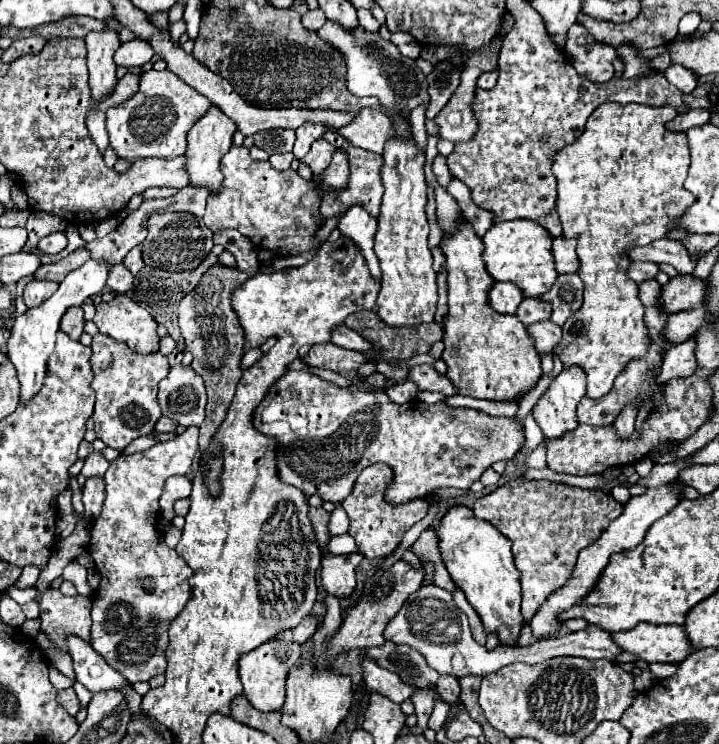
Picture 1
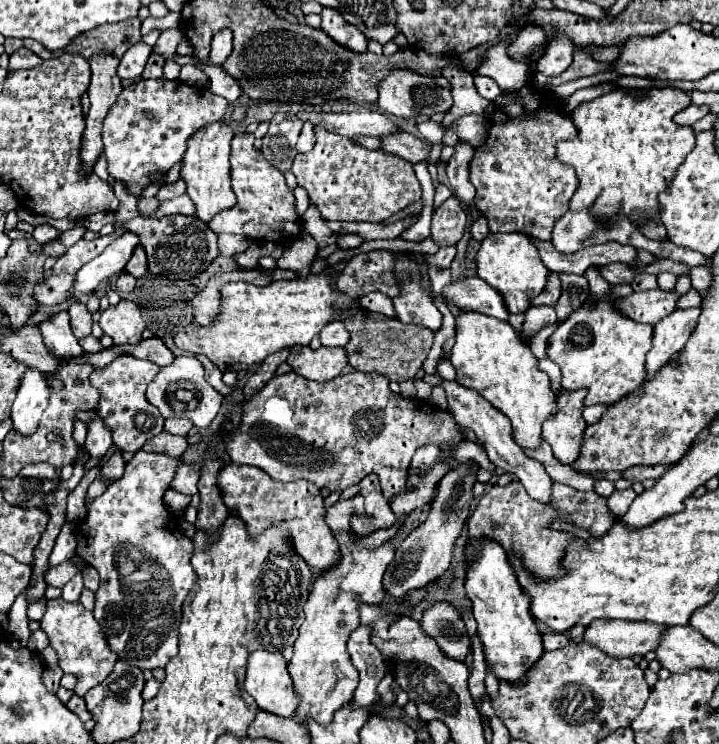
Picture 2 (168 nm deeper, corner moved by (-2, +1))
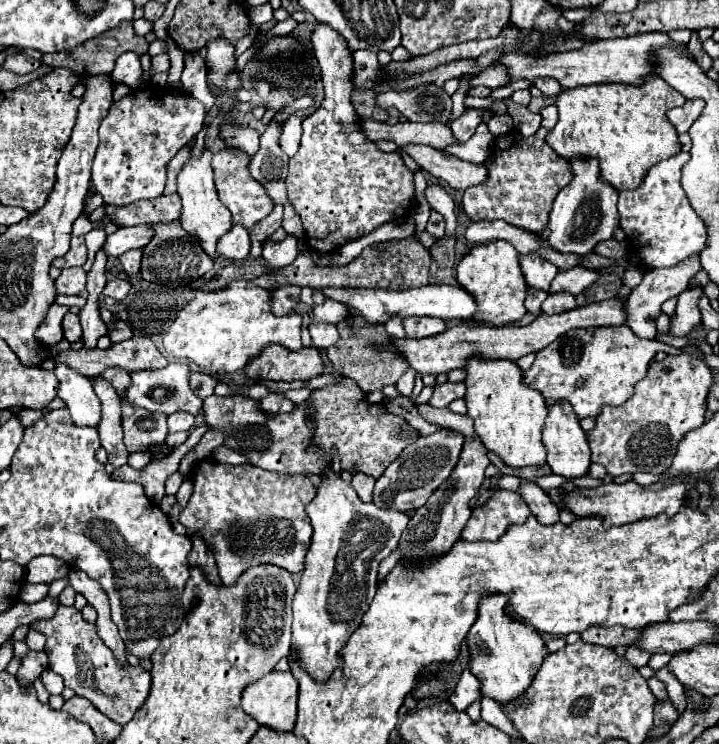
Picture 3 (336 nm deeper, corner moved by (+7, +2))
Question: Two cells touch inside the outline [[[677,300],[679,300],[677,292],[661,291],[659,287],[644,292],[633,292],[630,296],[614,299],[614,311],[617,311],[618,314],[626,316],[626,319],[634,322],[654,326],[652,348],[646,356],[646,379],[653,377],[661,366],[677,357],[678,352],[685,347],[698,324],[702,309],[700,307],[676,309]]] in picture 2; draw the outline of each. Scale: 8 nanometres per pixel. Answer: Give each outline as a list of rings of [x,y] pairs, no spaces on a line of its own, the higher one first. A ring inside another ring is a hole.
[[[659,287],[644,292],[633,292],[630,296],[616,298],[614,311],[640,324],[654,326],[664,316],[675,312],[677,292],[661,291]]]
[[[700,307],[687,308],[685,310],[675,309],[675,312],[669,314],[669,316],[664,316],[662,320],[657,321],[657,324],[654,324],[652,348],[646,356],[646,379],[653,377],[661,366],[668,364],[670,360],[677,357],[678,352],[685,347],[691,333],[695,330],[701,311]]]

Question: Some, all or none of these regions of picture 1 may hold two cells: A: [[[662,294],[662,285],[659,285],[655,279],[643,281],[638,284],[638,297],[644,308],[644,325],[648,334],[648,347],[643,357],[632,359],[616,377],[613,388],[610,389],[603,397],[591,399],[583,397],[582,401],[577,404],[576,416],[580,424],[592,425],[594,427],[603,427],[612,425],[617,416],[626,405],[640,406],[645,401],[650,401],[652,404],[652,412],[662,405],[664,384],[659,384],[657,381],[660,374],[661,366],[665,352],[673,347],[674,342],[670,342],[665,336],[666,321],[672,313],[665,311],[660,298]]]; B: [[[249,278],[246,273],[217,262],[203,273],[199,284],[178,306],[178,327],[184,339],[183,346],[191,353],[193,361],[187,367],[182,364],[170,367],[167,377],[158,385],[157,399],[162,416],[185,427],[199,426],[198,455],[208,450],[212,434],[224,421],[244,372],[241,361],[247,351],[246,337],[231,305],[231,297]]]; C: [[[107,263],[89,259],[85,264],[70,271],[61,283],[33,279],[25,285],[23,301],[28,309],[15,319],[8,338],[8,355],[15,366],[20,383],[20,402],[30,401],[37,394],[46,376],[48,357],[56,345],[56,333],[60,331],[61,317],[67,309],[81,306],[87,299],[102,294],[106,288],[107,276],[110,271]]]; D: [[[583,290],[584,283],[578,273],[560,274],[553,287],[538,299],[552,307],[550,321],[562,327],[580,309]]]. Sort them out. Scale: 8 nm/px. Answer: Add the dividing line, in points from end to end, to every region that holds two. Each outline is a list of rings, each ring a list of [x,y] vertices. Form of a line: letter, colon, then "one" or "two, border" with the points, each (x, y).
A: one
B: two, border (189, 366), (202, 379), (207, 396), (204, 419), (199, 426)
C: two, border (58, 283), (57, 288), (47, 298), (28, 308)
D: one

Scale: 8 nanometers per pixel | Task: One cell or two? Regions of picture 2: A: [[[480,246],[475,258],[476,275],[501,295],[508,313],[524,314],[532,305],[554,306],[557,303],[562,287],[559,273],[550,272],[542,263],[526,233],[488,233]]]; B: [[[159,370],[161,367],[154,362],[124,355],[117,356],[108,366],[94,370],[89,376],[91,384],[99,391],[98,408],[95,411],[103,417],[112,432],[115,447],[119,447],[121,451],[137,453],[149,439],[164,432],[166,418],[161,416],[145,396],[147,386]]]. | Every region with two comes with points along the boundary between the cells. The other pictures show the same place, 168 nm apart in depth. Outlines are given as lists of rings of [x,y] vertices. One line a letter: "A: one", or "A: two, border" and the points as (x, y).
A: two, border (549, 271), (546, 275), (545, 285), (531, 301), (532, 304)
B: one

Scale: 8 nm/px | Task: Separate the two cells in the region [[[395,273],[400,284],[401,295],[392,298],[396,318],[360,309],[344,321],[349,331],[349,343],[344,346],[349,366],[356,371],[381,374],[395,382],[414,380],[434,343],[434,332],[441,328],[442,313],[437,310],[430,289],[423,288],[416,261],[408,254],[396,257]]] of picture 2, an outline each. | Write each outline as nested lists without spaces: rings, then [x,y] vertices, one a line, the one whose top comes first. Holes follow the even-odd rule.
[[[408,254],[396,257],[395,273],[401,295],[392,298],[396,319],[437,332],[441,328],[442,313],[437,310],[430,289],[423,288],[416,261]]]
[[[360,309],[354,316],[344,321],[349,331],[349,343],[344,346],[349,366],[356,371],[381,374],[395,382],[414,380],[434,343],[434,332],[415,324],[404,324],[396,318]]]

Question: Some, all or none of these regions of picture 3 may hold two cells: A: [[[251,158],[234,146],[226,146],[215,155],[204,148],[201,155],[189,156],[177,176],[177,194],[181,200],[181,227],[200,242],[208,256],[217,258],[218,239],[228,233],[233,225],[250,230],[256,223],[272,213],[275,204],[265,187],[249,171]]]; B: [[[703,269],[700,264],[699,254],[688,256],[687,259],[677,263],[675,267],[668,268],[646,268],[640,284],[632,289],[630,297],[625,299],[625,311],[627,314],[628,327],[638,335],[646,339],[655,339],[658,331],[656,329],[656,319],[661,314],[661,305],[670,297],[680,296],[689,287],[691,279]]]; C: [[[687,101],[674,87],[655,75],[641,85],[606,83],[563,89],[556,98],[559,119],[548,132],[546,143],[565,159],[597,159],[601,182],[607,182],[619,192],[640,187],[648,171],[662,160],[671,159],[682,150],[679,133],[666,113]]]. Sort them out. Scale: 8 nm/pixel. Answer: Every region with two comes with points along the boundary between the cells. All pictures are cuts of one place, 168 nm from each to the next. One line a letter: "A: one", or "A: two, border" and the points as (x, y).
A: two, border (213, 154), (211, 168), (216, 194), (229, 211), (233, 224)
B: one
C: one

